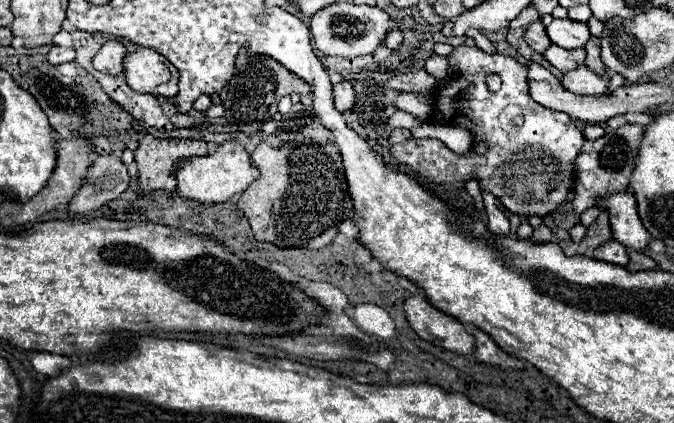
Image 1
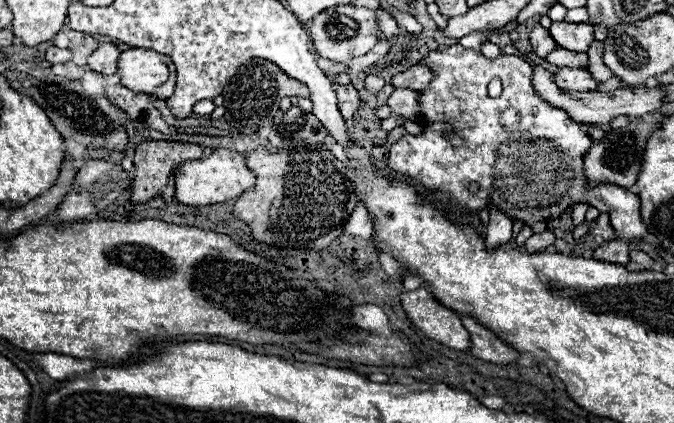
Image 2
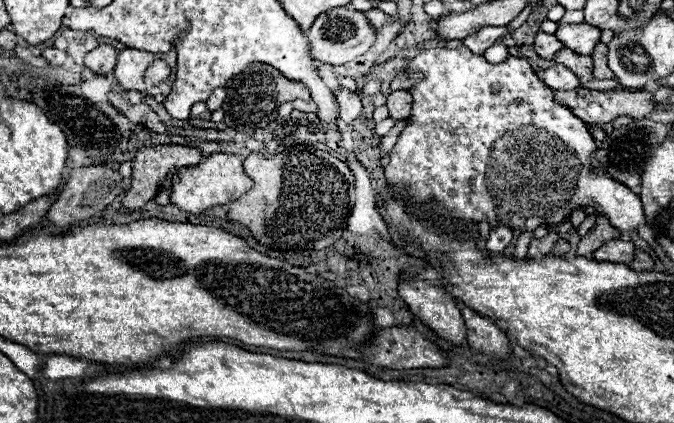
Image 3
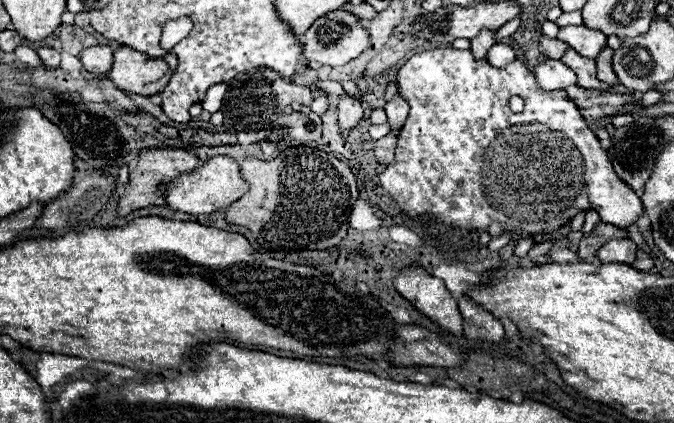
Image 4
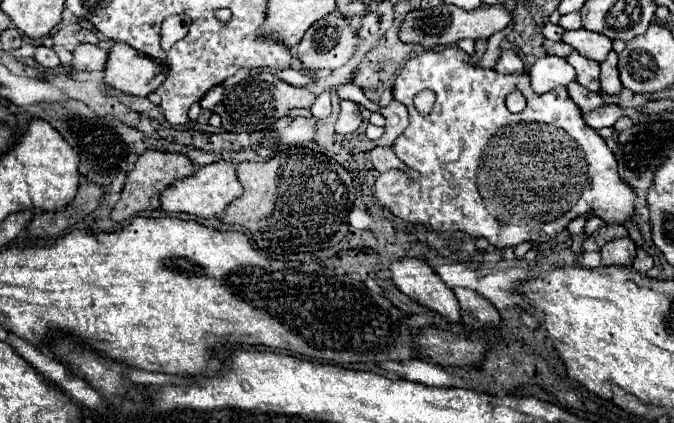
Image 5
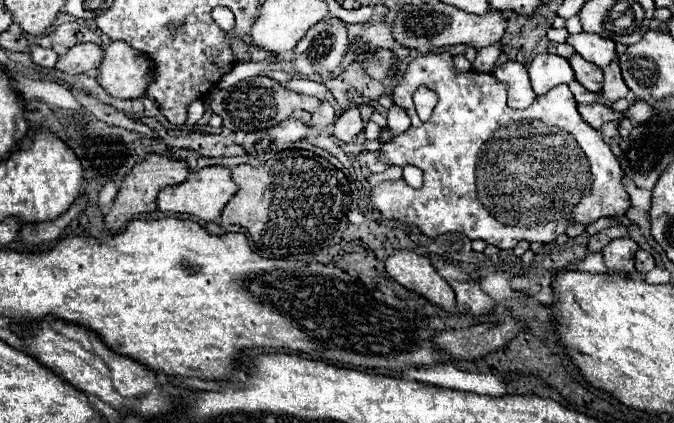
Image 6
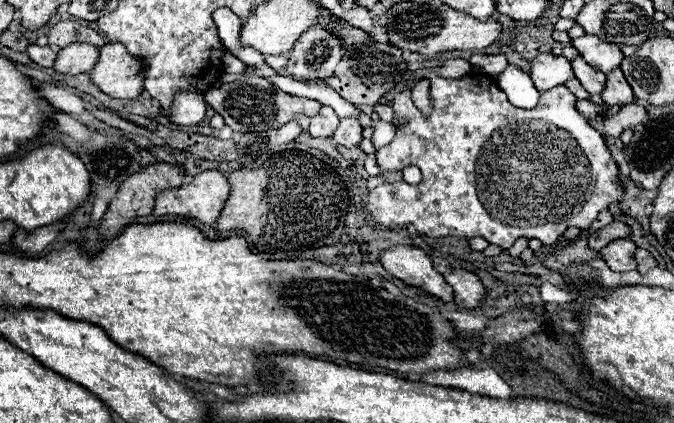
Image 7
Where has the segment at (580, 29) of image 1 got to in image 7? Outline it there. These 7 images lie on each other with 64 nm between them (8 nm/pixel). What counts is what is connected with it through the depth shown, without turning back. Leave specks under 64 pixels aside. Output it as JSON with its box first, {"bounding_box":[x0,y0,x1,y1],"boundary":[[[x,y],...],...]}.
{"bounding_box":[570,34,624,74],"boundary":[[[584,34],[576,40],[572,40],[570,44],[582,54],[582,58],[590,66],[598,68],[604,74],[608,74],[612,68],[620,66],[620,60],[624,58],[624,54],[620,52],[620,48],[616,44],[604,42],[598,36],[592,36],[592,34]]]}

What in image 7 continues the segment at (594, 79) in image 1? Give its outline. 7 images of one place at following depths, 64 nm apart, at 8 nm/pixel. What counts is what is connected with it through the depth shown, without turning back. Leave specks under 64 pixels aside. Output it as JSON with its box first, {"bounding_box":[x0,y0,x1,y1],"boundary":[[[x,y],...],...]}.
{"bounding_box":[530,54,574,92],"boundary":[[[538,54],[530,64],[532,64],[530,76],[532,76],[534,86],[536,86],[538,92],[546,92],[546,90],[574,78],[570,62],[566,58],[562,58],[562,56]]]}

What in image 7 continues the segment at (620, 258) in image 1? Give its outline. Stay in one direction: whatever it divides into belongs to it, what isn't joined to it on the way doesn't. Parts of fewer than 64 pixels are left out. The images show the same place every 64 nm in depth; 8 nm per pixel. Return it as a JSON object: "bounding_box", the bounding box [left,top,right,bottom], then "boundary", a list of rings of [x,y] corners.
{"bounding_box":[600,238,636,272],"boundary":[[[620,238],[620,240],[610,242],[606,248],[602,248],[600,256],[606,260],[610,270],[630,272],[630,270],[636,270],[634,252],[636,252],[636,244],[628,238]]]}

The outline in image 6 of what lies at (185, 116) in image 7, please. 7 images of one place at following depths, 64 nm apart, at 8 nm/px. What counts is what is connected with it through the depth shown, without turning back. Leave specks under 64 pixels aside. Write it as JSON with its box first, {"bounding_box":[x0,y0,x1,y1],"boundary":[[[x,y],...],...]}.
{"bounding_box":[186,100,204,124],"boundary":[[[194,100],[190,106],[188,106],[188,120],[186,124],[196,124],[204,114],[204,104],[202,100]]]}

